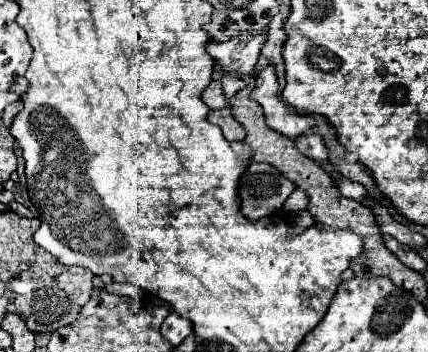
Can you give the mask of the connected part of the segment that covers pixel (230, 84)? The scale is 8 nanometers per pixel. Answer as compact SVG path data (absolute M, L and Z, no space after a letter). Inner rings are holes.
M216 67L214 77L222 83L226 97L232 97L232 93L234 93L234 91L240 91L240 89L244 87L244 83L246 83L246 81L242 81L242 79L238 79L236 75L230 75L230 73L224 71L222 67Z

